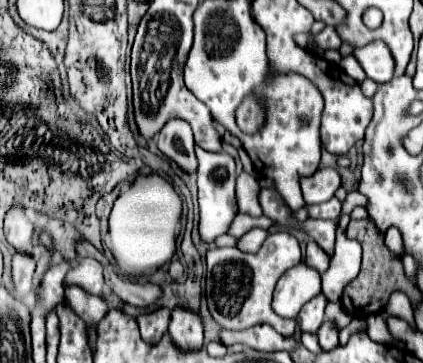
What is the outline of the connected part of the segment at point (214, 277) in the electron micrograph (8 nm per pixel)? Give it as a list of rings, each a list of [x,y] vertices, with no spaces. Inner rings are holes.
[[[288,231],[270,233],[258,253],[244,253],[238,247],[212,247],[206,253],[206,301],[214,321],[230,331],[244,331],[254,325],[270,325],[280,335],[294,335],[298,319],[284,319],[272,309],[276,281],[284,271],[302,261],[300,245]]]

